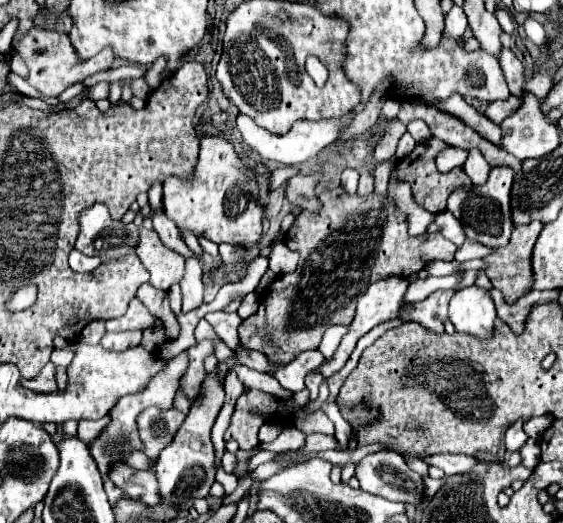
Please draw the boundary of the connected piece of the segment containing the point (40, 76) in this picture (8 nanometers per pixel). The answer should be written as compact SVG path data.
M32 28L30 32L26 32L22 36L22 40L18 42L18 48L20 56L24 58L24 62L28 64L30 68L30 76L28 76L28 82L32 86L36 86L44 96L48 98L56 98L60 92L64 92L68 86L84 80L86 76L90 74L96 74L100 70L108 70L116 58L116 54L106 48L102 50L100 54L96 54L94 58L90 58L88 62L82 62L76 54L74 54L74 46L70 46L70 38L66 34L58 34L54 32L52 28L48 30L40 30L40 28Z

